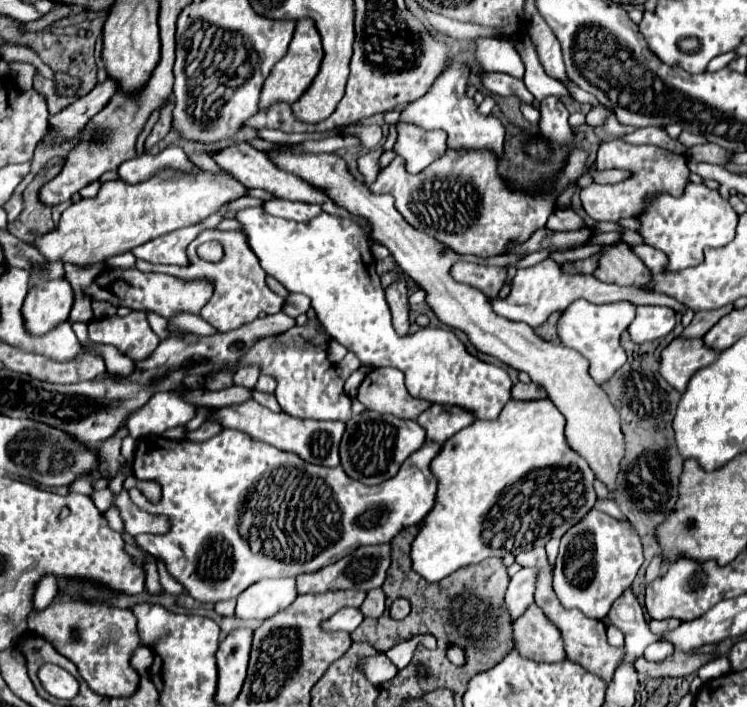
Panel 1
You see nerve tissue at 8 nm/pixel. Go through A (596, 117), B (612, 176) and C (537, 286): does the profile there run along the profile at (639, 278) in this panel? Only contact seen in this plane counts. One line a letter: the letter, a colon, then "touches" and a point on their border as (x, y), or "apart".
A: apart
B: apart
C: touches (621, 285)

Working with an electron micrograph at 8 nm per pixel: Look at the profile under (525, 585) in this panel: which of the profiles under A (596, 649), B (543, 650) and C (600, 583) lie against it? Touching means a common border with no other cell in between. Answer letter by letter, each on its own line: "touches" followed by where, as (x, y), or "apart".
A: touches (535, 580)
B: touches (523, 612)
C: apart

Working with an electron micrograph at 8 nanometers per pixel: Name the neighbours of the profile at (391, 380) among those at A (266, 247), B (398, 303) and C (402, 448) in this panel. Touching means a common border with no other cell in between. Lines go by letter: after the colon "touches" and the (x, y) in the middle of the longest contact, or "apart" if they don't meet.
A: touches (404, 382)
B: apart
C: touches (391, 413)

